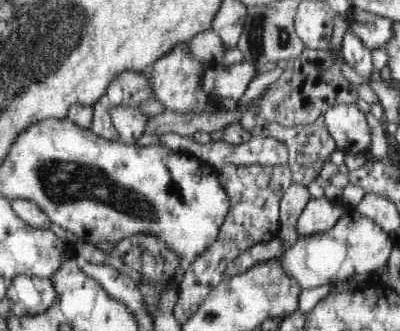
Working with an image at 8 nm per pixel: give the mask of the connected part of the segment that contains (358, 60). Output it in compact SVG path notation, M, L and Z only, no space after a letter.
M348 27L342 38L340 56L344 58L349 67L354 68L361 77L372 78L376 75L373 69L373 58L370 49L352 28Z

